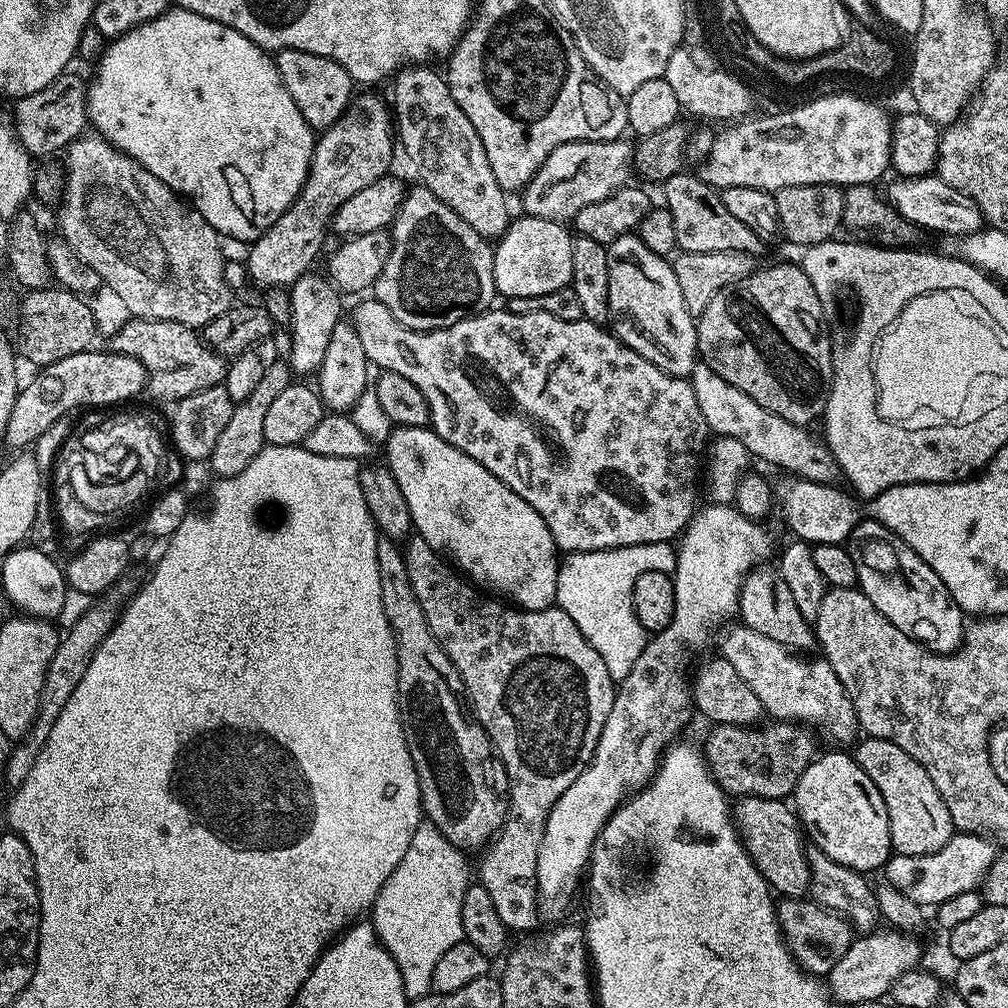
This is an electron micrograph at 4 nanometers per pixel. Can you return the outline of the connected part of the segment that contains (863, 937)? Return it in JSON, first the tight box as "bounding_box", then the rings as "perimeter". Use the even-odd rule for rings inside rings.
{"bounding_box":[826,930,921,1006],"perimeter":[[[897,930],[880,931],[857,935],[850,950],[846,950],[846,954],[842,954],[842,958],[838,958],[838,963],[828,972],[826,987],[832,993],[832,999],[840,1005],[858,1006],[871,1000],[883,1001],[891,993],[894,982],[898,982],[906,970],[921,963],[920,944],[915,935]]]}

